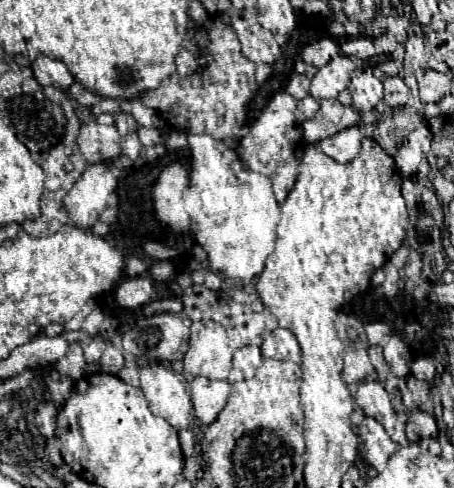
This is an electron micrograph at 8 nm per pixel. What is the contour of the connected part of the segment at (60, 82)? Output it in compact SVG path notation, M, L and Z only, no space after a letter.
M37 56L31 64L33 76L41 86L53 86L59 90L67 90L73 82L71 74L59 60L51 60L47 56Z

